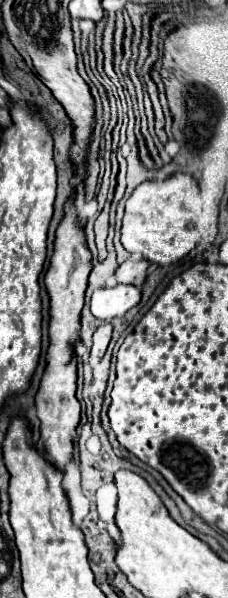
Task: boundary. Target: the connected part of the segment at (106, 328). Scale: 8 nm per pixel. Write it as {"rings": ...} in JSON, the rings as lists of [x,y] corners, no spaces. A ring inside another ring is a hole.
{"rings":[[[104,323],[96,329],[94,333],[94,345],[92,345],[92,351],[90,351],[90,363],[98,363],[104,353],[106,353],[106,347],[110,343],[110,337],[112,337],[112,323]]]}

